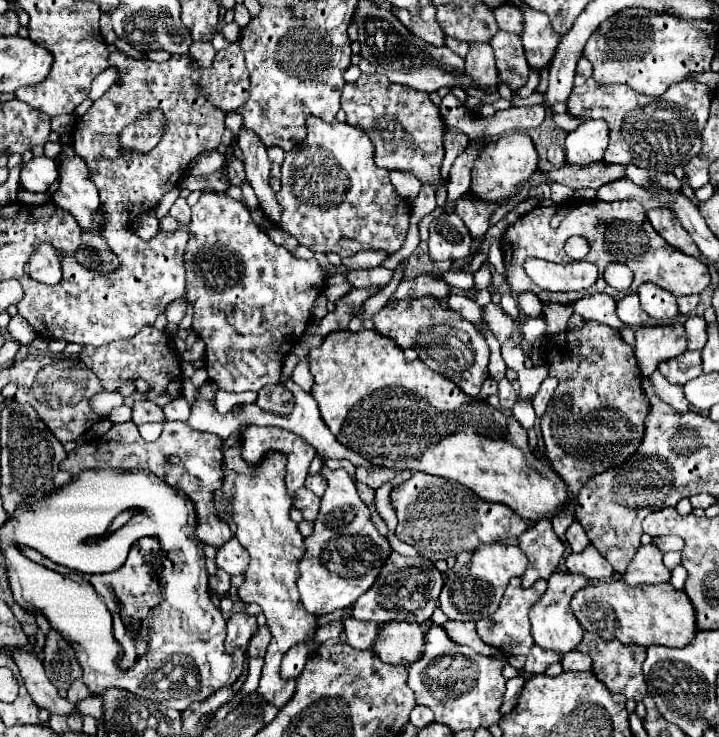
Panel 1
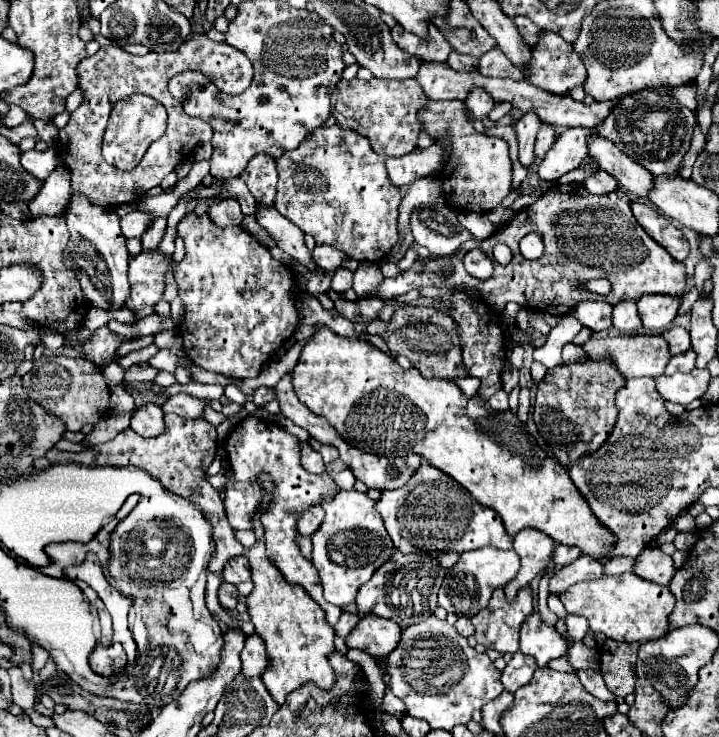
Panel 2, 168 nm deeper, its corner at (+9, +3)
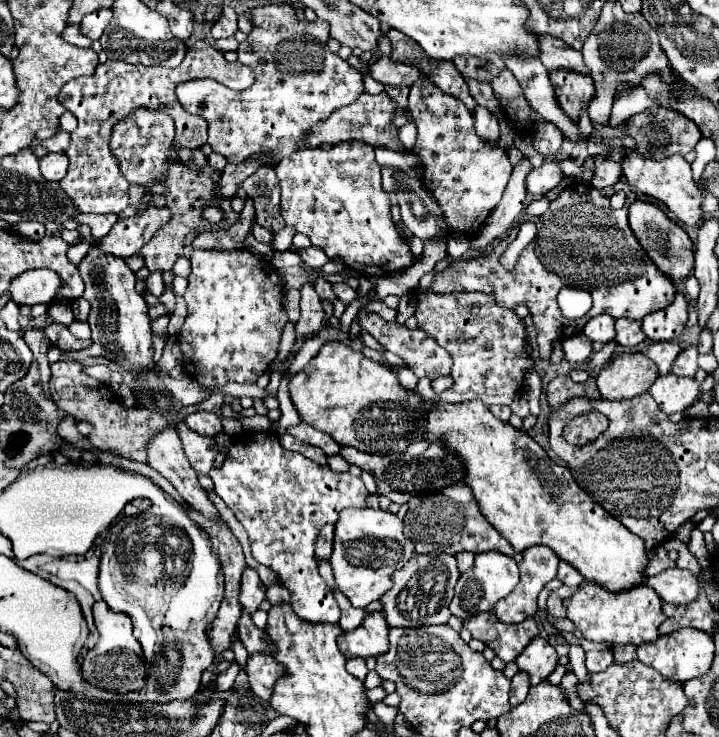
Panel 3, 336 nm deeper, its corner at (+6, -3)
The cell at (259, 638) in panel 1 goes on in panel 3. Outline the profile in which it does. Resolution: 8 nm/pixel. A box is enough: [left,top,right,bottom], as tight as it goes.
[247,653,283,701]

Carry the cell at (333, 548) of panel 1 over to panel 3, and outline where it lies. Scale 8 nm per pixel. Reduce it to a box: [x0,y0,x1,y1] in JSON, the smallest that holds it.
[331,509,415,609]

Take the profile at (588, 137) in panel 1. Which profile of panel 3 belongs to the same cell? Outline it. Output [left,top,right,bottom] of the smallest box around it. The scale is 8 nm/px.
[525,161,563,195]

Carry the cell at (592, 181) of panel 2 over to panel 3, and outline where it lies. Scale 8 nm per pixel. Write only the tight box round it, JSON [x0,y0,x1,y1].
[591,161,621,187]

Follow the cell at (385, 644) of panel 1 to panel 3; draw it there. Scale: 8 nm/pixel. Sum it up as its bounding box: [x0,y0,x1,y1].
[339,611,389,659]

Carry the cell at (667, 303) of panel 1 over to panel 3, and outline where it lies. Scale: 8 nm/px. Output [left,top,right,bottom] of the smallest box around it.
[643,291,687,341]

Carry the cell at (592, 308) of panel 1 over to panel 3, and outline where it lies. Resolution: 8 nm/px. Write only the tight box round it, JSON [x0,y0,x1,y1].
[583,315,615,343]

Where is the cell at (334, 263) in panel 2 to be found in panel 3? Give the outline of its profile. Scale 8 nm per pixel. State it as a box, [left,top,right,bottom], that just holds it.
[289,247,329,267]

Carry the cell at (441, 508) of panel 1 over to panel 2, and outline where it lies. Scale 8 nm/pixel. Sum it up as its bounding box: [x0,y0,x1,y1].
[376,461,512,557]

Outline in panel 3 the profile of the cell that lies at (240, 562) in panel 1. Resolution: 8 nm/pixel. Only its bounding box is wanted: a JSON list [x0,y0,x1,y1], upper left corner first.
[239,567,267,615]

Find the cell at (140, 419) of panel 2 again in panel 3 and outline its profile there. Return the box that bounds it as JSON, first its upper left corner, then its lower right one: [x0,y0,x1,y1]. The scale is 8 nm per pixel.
[147,427,219,519]

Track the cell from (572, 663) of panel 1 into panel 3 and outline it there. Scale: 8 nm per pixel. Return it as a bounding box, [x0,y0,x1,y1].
[587,649,613,673]

